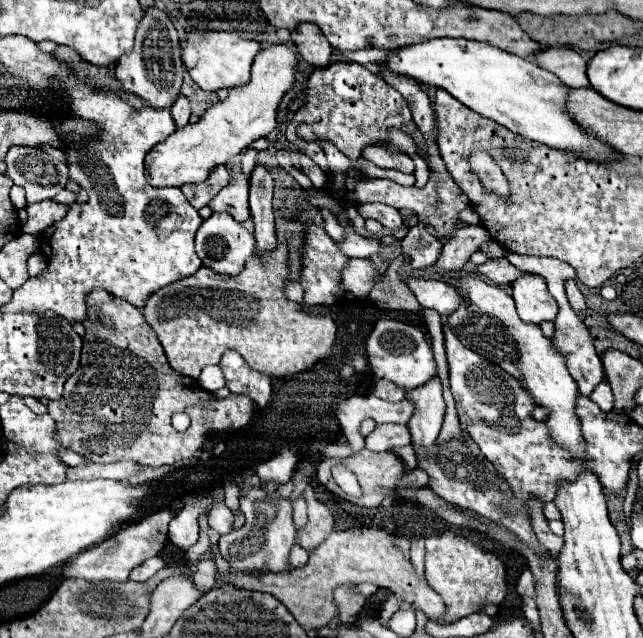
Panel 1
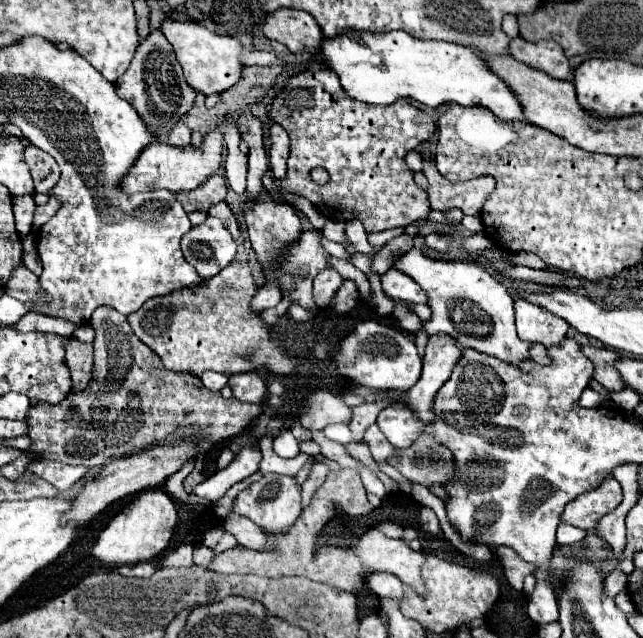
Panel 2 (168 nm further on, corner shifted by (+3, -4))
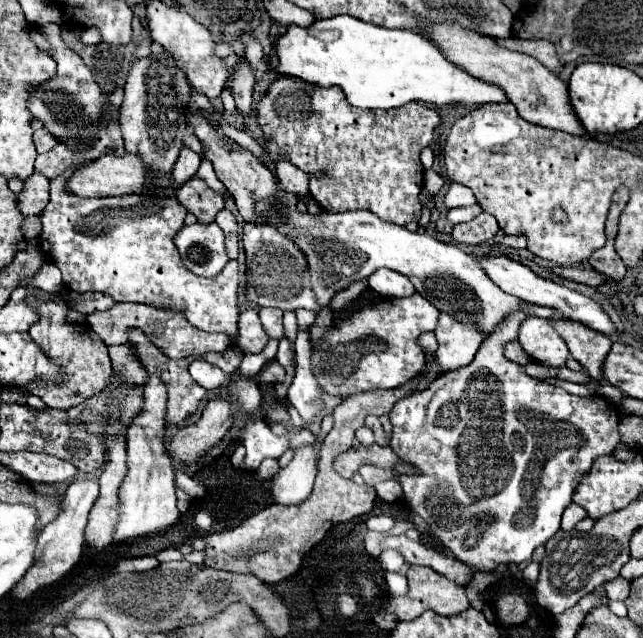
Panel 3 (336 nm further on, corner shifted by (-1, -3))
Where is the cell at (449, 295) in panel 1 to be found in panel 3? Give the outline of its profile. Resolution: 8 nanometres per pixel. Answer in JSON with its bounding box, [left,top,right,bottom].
[367,269,415,297]

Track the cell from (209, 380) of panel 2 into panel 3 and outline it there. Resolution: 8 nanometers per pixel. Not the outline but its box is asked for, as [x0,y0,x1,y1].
[189,359,229,391]

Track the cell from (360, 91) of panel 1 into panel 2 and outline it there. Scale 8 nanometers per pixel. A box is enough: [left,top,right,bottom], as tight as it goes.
[269,68,435,232]

